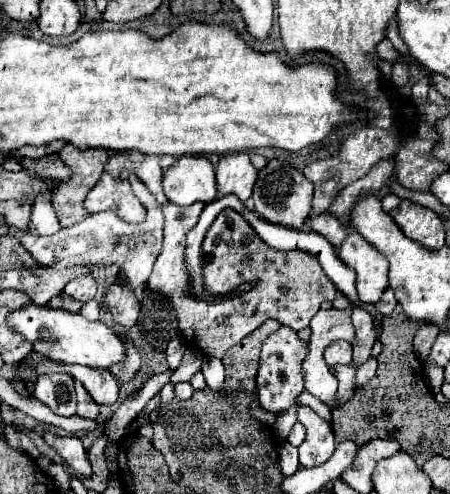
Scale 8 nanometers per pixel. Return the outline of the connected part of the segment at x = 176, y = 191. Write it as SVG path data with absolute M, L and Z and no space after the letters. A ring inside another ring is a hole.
M181 157L177 159L163 175L163 189L171 203L187 207L197 201L211 203L217 199L217 187L215 187L215 169L207 157Z

